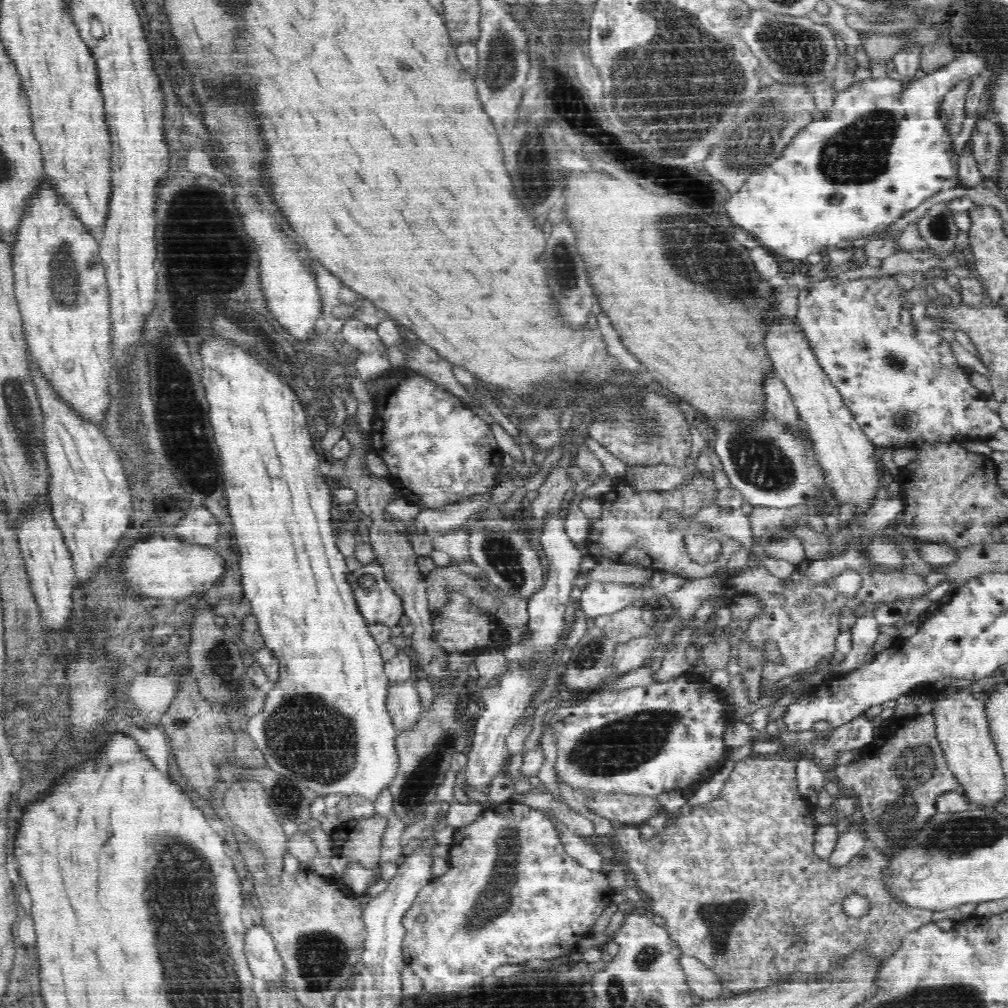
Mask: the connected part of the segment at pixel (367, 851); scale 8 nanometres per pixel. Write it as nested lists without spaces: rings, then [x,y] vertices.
[[[378,814],[372,818],[342,822],[334,835],[335,853],[348,858],[350,864],[360,864],[362,868],[378,874],[380,841],[386,826],[387,819]]]

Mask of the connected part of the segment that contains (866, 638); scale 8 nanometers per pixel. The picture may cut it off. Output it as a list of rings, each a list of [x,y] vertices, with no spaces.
[[[866,612],[864,616],[856,616],[856,619],[855,625],[851,628],[853,646],[838,667],[837,674],[839,675],[848,675],[866,667],[878,654],[874,646],[880,634],[880,624],[873,612],[872,614]]]

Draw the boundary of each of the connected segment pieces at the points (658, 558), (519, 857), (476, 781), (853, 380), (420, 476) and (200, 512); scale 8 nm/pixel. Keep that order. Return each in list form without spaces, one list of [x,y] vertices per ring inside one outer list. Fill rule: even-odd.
[[[696,470],[689,483],[682,484],[674,490],[638,492],[622,482],[621,472],[617,476],[618,484],[612,490],[602,494],[602,517],[590,530],[588,552],[595,558],[598,553],[608,557],[612,562],[638,562],[641,566],[653,570],[664,571],[666,574],[679,576],[682,579],[702,579],[711,576],[718,568],[728,564],[734,552],[742,548],[737,540],[726,537],[714,530],[709,530],[695,522],[695,515],[702,503],[709,503],[714,497],[714,479],[707,478]],[[672,512],[678,520],[664,520],[662,514]],[[702,535],[710,540],[719,540],[720,553],[714,562],[699,564],[690,559],[686,550],[686,537]]]
[[[507,800],[499,805],[486,807],[484,814],[476,822],[456,829],[453,834],[453,842],[449,848],[449,856],[452,868],[426,884],[421,889],[412,907],[401,918],[401,923],[406,932],[402,938],[401,948],[406,966],[420,978],[424,992],[431,995],[454,993],[462,991],[466,987],[480,984],[482,979],[492,975],[494,969],[502,964],[522,965],[528,960],[558,959],[578,952],[580,942],[584,942],[584,940],[593,936],[594,924],[598,922],[602,912],[617,898],[615,891],[610,888],[606,874],[589,870],[576,861],[573,856],[570,856],[561,846],[552,823],[545,817],[543,811],[522,804],[522,802]],[[420,914],[426,916],[424,923],[416,921]]]
[[[508,664],[508,667],[510,672],[499,676],[489,687],[476,693],[480,714],[474,727],[473,743],[466,752],[468,761],[456,782],[457,802],[467,801],[468,794],[472,794],[474,790],[487,791],[496,780],[495,776],[500,776],[509,766],[512,754],[506,747],[506,740],[516,719],[529,701],[533,680],[520,669],[516,669],[516,666]]]
[[[896,274],[856,280],[830,276],[826,280],[806,282],[799,290],[798,300],[797,318],[803,339],[841,394],[862,433],[876,448],[915,449],[925,441],[984,440],[1003,427],[1000,416],[986,406],[988,395],[972,385],[966,368],[958,364],[952,346],[938,334],[912,330],[911,321],[902,322],[908,290]]]
[[[393,366],[381,375],[370,377],[365,381],[367,387],[372,387],[375,394],[371,395],[374,401],[375,410],[374,416],[372,416],[372,430],[368,433],[369,439],[371,440],[371,453],[377,454],[384,460],[384,463],[388,466],[389,477],[386,479],[388,484],[391,483],[393,488],[399,494],[401,498],[406,499],[409,503],[414,503],[421,511],[422,510],[442,510],[442,508],[452,507],[454,504],[464,503],[466,500],[478,499],[478,496],[490,495],[490,492],[499,485],[502,478],[500,476],[502,473],[502,462],[503,453],[499,450],[496,438],[492,433],[492,428],[490,424],[486,424],[480,416],[477,416],[472,412],[471,408],[458,396],[454,396],[452,392],[449,392],[442,384],[438,384],[436,380],[428,378],[418,372],[418,370],[413,370],[408,366]]]
[[[199,503],[185,513],[180,520],[180,526],[176,530],[176,536],[200,544],[213,545],[215,542],[222,543],[222,524],[208,505]]]

